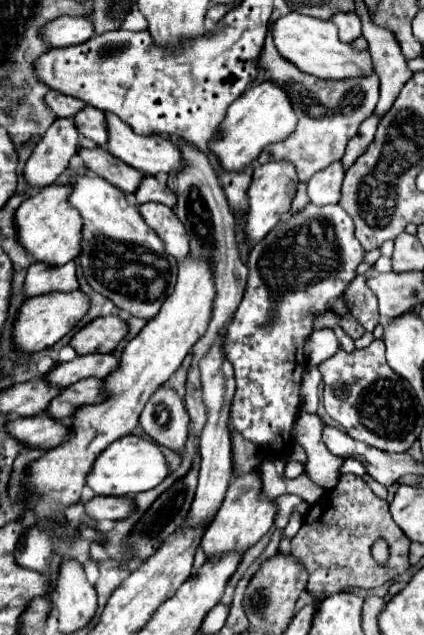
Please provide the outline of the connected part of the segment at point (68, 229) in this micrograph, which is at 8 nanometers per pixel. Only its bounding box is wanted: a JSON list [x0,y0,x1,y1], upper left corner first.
[16,183,82,265]

